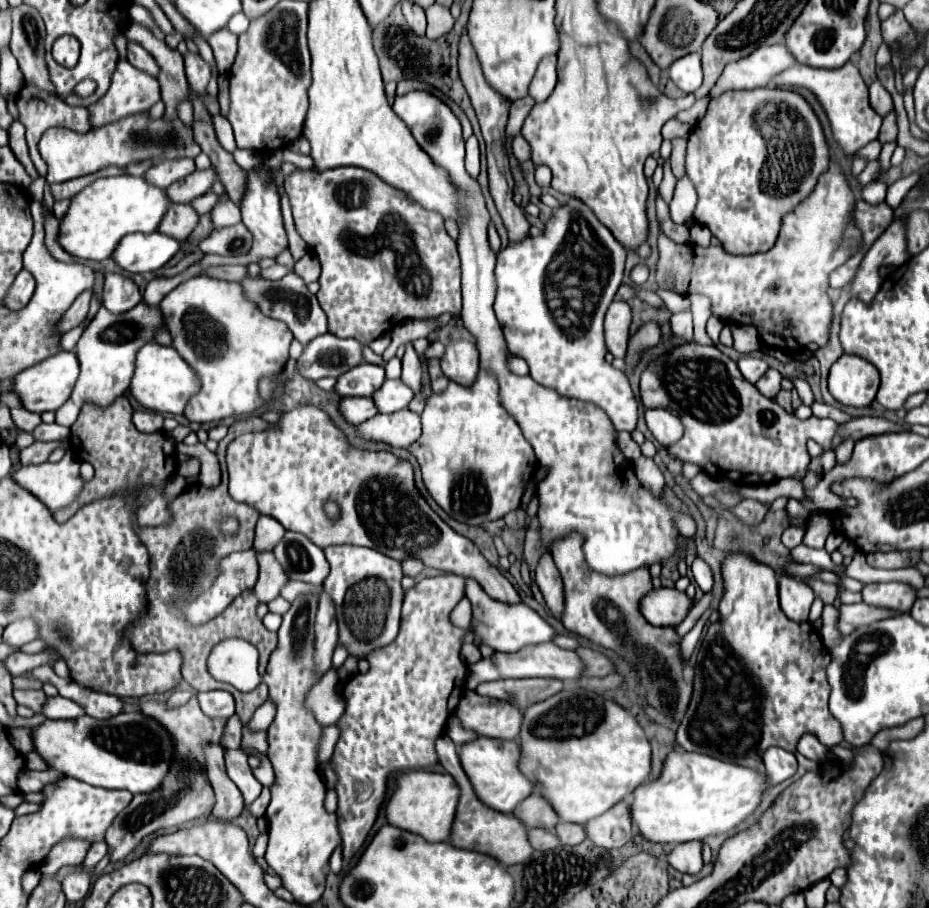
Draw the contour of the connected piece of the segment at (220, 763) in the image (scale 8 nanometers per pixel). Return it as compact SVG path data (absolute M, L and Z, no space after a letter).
M218 745L206 747L206 765L208 765L208 779L216 793L216 805L212 809L212 817L220 821L232 821L244 809L242 793L228 777L224 767L224 749Z

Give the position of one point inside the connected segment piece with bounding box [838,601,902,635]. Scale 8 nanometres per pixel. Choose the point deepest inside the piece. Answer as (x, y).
(853, 616)

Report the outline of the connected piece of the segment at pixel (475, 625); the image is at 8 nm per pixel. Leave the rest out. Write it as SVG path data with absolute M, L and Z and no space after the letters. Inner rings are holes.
M466 579L466 597L472 603L472 621L470 621L470 631L474 631L484 645L492 647L494 651L504 651L504 653L512 653L518 651L526 645L534 645L534 643L546 643L550 641L556 631L528 605L524 603L516 603L516 605L504 605L492 597L488 597L484 593L484 589L480 589L480 585L472 579Z

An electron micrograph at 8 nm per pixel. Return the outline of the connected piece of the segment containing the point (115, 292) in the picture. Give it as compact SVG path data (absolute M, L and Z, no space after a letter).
M118 273L106 275L104 283L104 295L102 295L102 305L110 313L126 313L132 307L136 307L142 301L142 295L132 279L126 279Z

